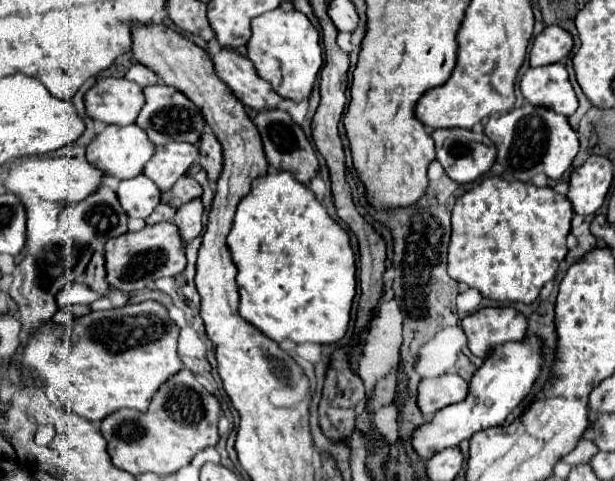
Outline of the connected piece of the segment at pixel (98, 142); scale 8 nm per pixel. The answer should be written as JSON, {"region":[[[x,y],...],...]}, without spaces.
{"region":[[[107,125],[105,131],[89,143],[87,161],[93,167],[99,167],[99,171],[103,171],[105,175],[111,175],[117,179],[133,179],[141,173],[143,165],[153,157],[153,153],[155,153],[155,145],[151,145],[145,131],[139,129],[137,125],[125,125],[125,127]]]}

